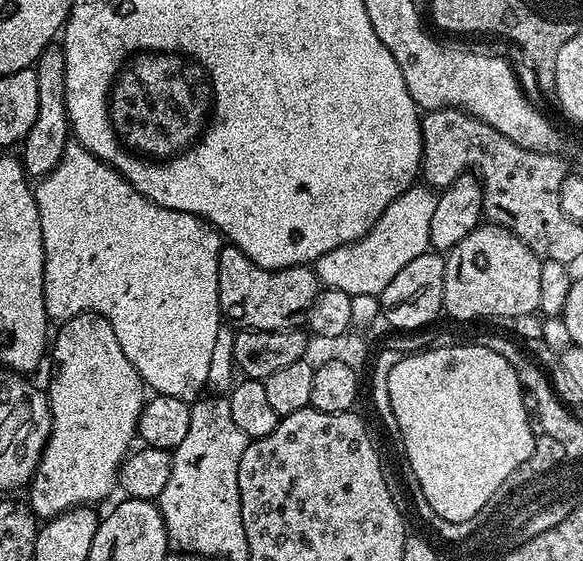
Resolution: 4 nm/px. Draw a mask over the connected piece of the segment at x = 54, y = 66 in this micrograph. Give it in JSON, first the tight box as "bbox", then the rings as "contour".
{"bbox":[21,46,69,177],"contour":[[[62,46],[46,47],[33,66],[37,73],[37,117],[33,120],[33,129],[29,129],[21,144],[21,162],[28,176],[42,177],[55,168],[69,142],[65,109],[65,57]]]}

